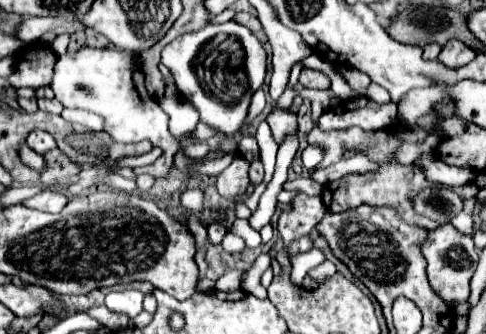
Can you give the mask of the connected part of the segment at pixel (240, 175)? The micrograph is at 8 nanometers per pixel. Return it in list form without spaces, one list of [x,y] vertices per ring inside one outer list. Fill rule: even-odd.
[[[242,156],[234,158],[234,162],[218,174],[216,188],[226,200],[234,200],[236,196],[244,194],[248,188],[248,162]]]

